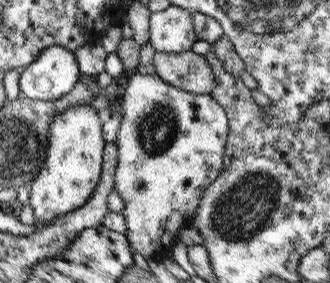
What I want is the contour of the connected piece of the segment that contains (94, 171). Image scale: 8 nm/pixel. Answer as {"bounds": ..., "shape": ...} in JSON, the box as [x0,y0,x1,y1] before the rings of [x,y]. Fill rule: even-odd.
{"bounds":[30,104,103,222],"shape":[[[74,104],[54,116],[47,130],[48,149],[44,166],[33,178],[30,188],[30,207],[36,221],[50,222],[62,214],[85,205],[97,189],[101,174],[103,144],[101,122],[90,104]]]}

